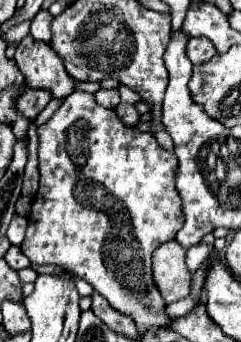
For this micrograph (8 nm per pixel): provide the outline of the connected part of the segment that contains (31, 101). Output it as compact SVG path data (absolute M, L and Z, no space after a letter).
M26 89L16 103L16 109L28 117L28 119L36 119L36 115L48 105L50 101L50 93L46 93L46 89Z

